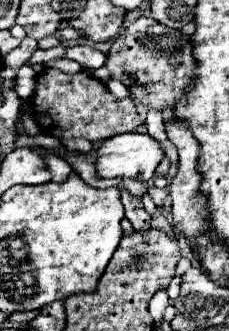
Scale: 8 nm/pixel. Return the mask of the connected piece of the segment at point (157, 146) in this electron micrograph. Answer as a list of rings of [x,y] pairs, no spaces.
[[[124,133],[98,147],[98,177],[136,177],[148,181],[164,157],[164,147],[148,133]]]

